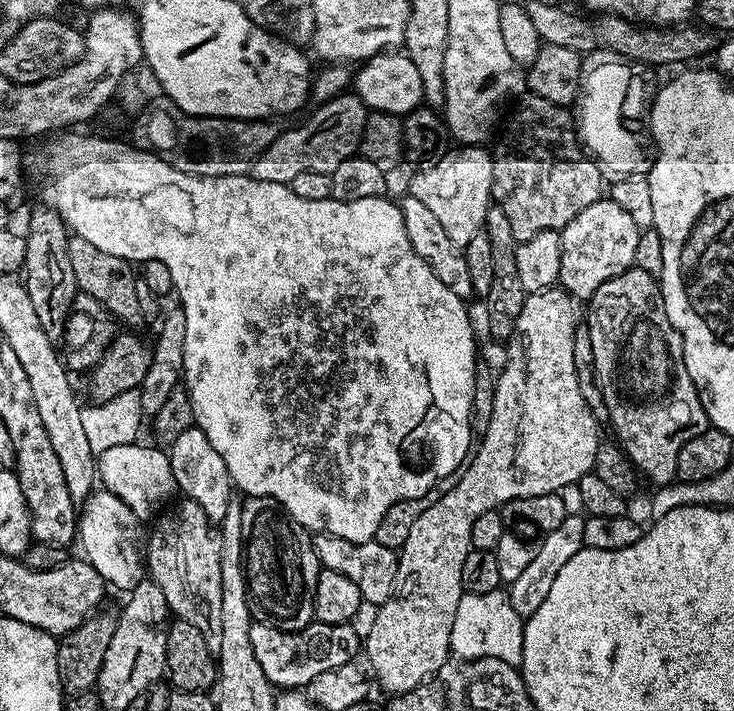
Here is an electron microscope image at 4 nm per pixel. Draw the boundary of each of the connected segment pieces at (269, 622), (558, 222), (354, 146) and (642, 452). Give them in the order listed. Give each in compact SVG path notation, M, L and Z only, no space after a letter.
M271 496L247 497L240 505L240 513L244 539L244 580L248 583L248 602L255 621L283 632L301 632L306 625L313 623L316 614L314 586L322 567L312 548L313 533L288 515Z
M531 94L521 95L515 104L508 129L492 152L492 198L506 214L514 238L521 241L542 234L542 230L563 230L573 218L582 214L582 210L586 210L586 206L602 199L606 184L604 186L605 177L600 165L584 151L577 121L565 105L546 102L546 98Z
M351 91L317 103L316 109L301 124L281 131L270 142L268 149L255 160L250 175L262 182L291 185L297 174L311 170L314 174L331 176L333 170L346 158L357 155L360 139L368 121L370 110Z
M628 268L610 278L610 282L602 282L587 308L586 327L594 354L596 378L600 381L602 398L608 411L607 423L612 424L616 431L615 439L643 479L645 476L652 486L671 484L676 480L678 450L682 450L690 438L702 434L702 430L710 425L700 401L700 392L690 378L690 370L686 370L682 338L666 314L659 279L646 274L646 270L641 268Z

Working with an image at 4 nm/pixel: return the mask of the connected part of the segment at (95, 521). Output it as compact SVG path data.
M100 488L93 491L81 505L77 521L78 542L82 544L83 555L89 564L94 566L100 577L109 586L114 586L118 590L124 590L124 593L131 593L134 586L141 583L146 576L146 530L142 521L120 500L114 493L108 489Z

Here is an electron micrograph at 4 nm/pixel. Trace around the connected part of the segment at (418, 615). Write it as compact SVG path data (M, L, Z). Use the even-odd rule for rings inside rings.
M559 286L547 288L545 292L533 292L526 296L525 305L522 306L522 312L518 316L516 331L506 344L506 347L508 347L508 361L505 362L504 369L498 372L498 375L495 377L494 410L490 414L490 426L486 430L486 434L479 437L478 443L475 445L475 448L477 447L476 453L473 456L471 453L466 467L455 477L455 480L457 479L456 485L449 492L442 493L440 497L437 495L433 499L432 505L426 510L422 510L422 514L418 514L418 522L414 522L414 527L411 528L409 536L406 537L404 547L399 549L398 563L396 565L395 593L385 604L379 605L375 609L376 617L373 618L372 625L368 628L368 636L366 632L362 640L363 655L368 655L369 665L367 664L367 667L370 669L370 672L370 667L372 667L372 672L376 675L377 682L388 691L388 694L409 692L418 687L425 680L435 676L437 670L450 659L450 630L454 626L454 610L458 610L458 602L462 595L460 586L462 562L466 562L466 554L472 548L470 529L474 527L475 520L481 514L503 508L506 502L510 502L514 498L526 498L534 494L559 492L562 486L575 484L576 481L582 479L586 473L593 471L596 467L596 451L600 448L602 437L600 437L599 430L596 429L599 428L598 422L594 418L590 406L586 406L586 398L582 398L582 390L578 386L578 374L574 370L574 334L578 327L576 307L578 307L577 301Z

